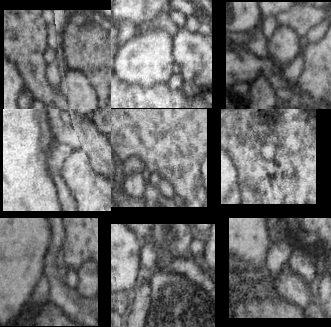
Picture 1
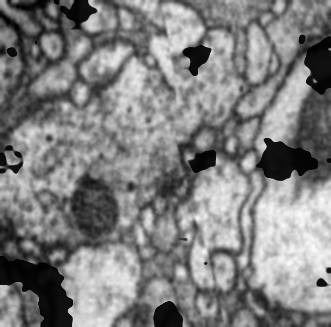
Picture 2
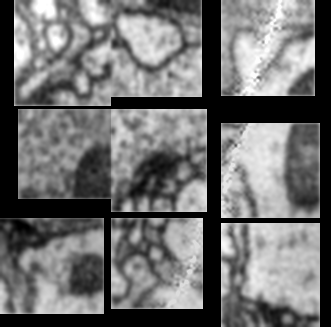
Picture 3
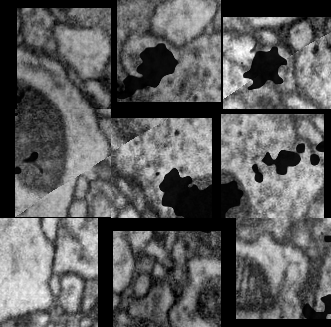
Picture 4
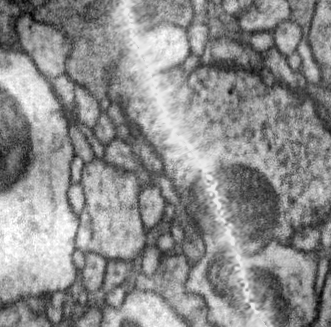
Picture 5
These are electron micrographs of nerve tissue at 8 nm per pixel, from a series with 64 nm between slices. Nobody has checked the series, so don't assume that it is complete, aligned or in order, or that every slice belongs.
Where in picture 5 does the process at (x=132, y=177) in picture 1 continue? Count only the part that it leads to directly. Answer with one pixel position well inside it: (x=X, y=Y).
(x=151, y=205)

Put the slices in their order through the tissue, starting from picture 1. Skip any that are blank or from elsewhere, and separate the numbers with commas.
1, 2, 3, 4, 5

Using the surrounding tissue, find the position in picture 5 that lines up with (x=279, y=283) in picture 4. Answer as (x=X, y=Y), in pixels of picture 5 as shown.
(x=282, y=290)

